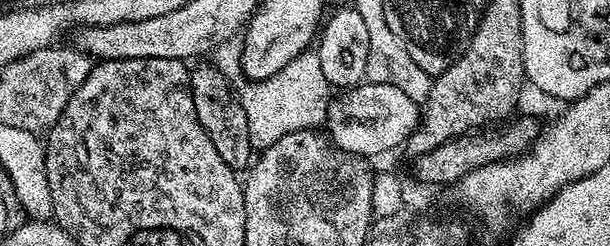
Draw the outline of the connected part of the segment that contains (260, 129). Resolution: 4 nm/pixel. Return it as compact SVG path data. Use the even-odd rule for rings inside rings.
M316 52L300 53L273 77L246 86L245 90L240 90L239 96L249 120L254 146L270 145L283 139L283 135L300 129L317 129L317 121L324 122L329 116L331 86Z

